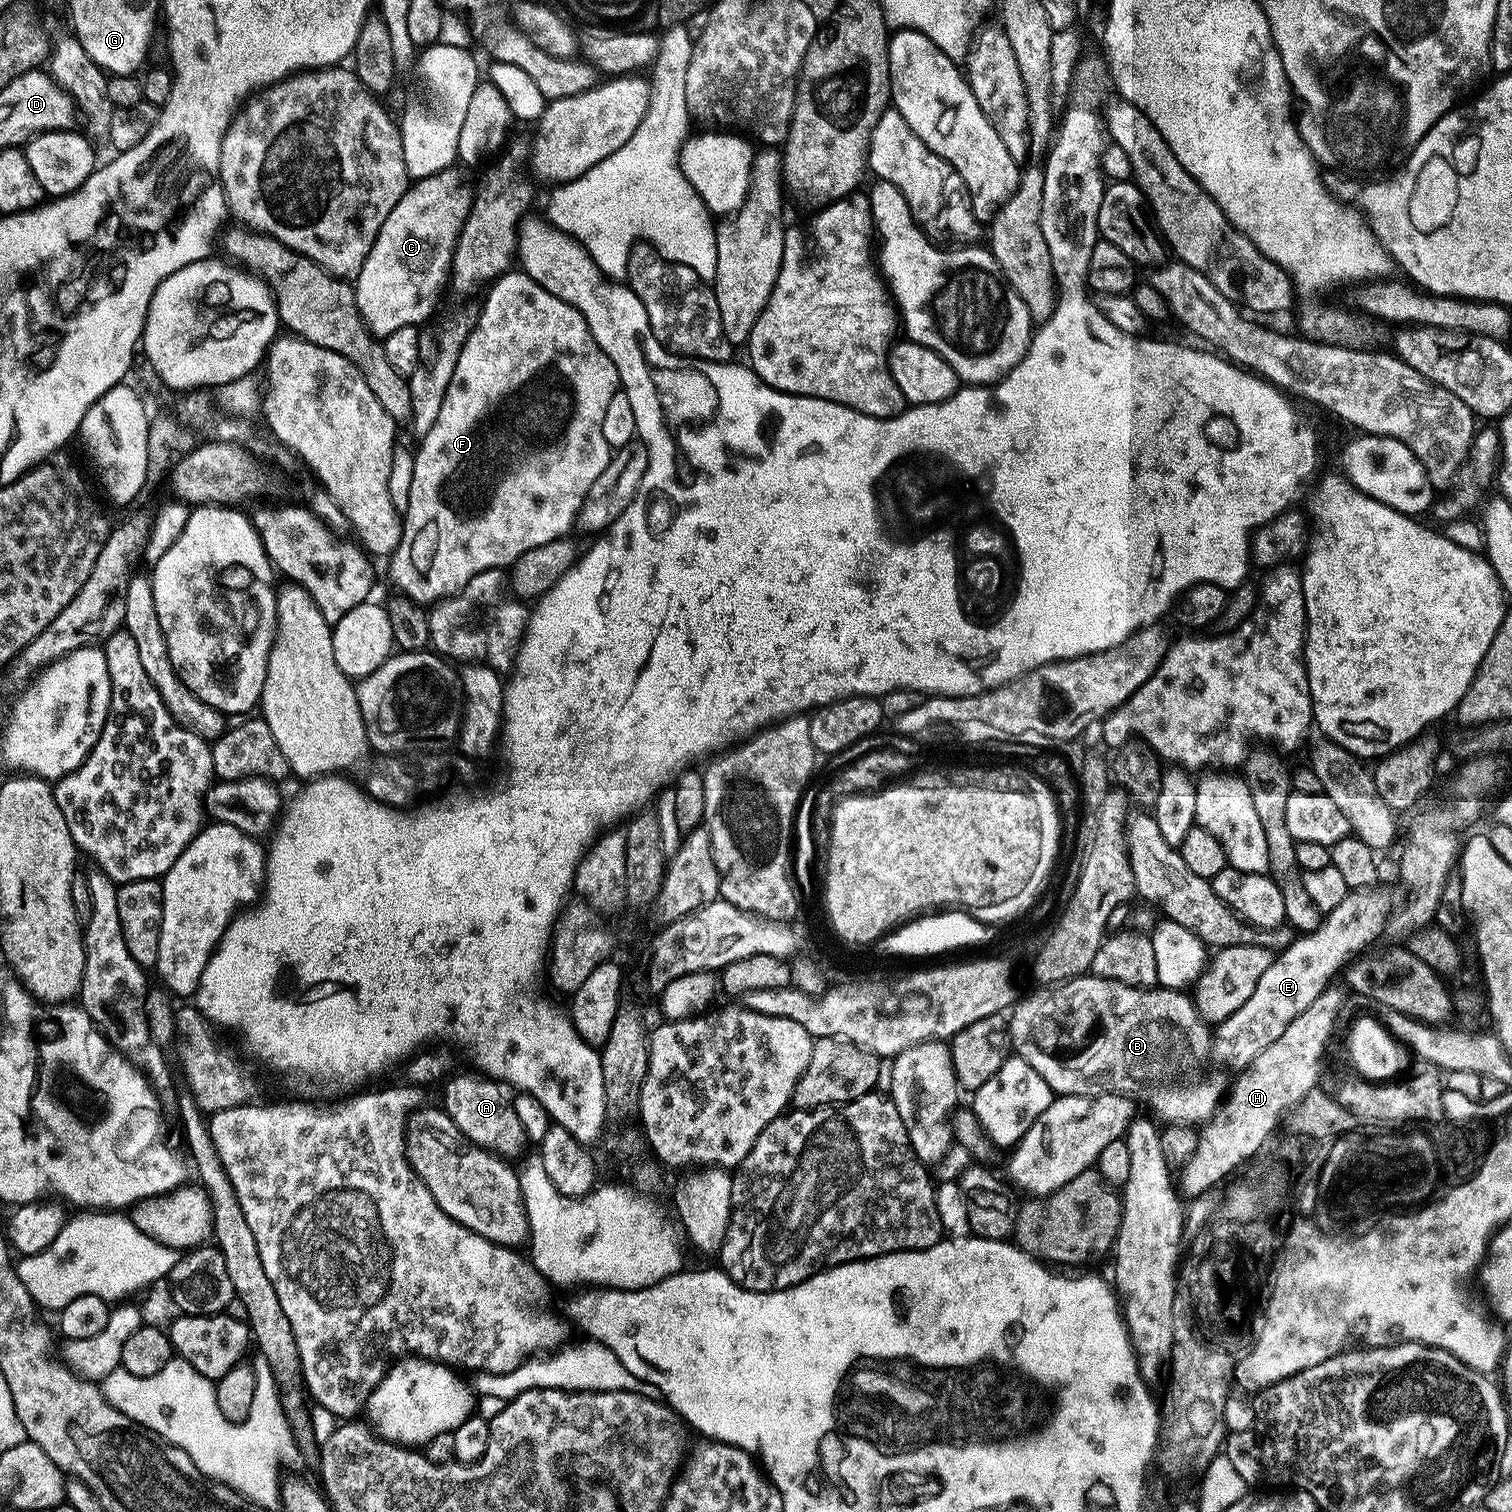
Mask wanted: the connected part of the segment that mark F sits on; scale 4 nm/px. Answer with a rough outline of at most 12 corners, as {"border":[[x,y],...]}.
{"border":[[491,281],[387,561],[431,606],[567,537],[614,362]]}

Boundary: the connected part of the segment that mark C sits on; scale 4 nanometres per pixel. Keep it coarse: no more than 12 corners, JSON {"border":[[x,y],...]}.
{"border":[[458,168],[398,198],[354,278],[368,331],[433,319],[473,185]]}

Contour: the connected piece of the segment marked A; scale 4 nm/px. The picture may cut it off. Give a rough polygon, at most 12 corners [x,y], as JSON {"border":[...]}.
{"border":[[452,1080],[442,1110],[493,1156],[524,1152],[530,1132],[502,1080]]}

